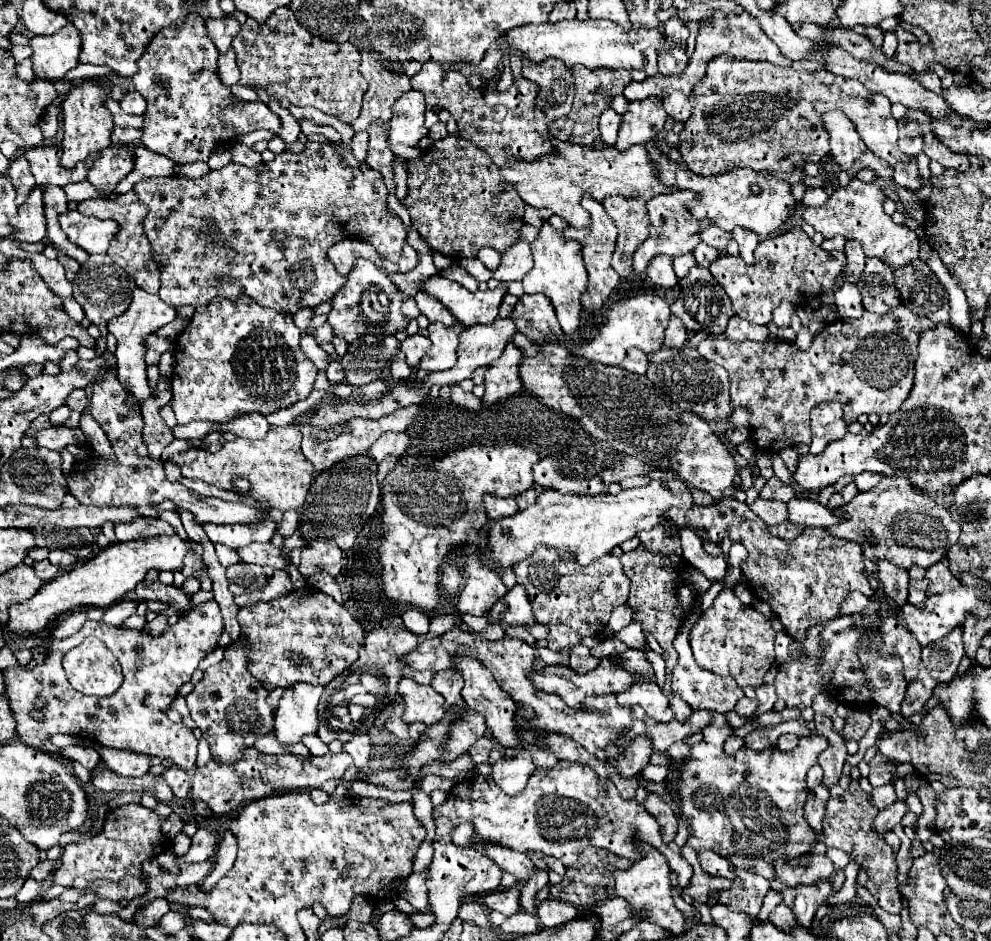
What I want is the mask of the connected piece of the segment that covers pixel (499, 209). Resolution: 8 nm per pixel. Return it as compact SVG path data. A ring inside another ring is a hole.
M446 136L434 142L430 148L422 152L420 158L408 160L408 194L402 200L404 208L410 212L412 226L424 236L430 248L438 250L440 254L462 260L462 258L476 258L478 250L490 246L498 252L506 252L518 240L518 230L524 224L524 202L518 198L512 186L500 182L500 168L472 142L464 138Z

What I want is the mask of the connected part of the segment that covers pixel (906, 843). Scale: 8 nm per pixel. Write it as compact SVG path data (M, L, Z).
M899 823L893 828L893 832L897 834L901 840L900 849L896 855L896 862L898 864L898 888L906 883L908 872L912 866L912 858L910 857L911 840L904 832L904 826Z

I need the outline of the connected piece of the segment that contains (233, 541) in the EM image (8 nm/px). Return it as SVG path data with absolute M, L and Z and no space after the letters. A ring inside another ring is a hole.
M266 516L266 520L258 526L242 526L242 524L232 524L232 526L214 526L214 524L204 524L202 526L206 536L212 542L222 542L228 548L242 548L244 544L250 542L268 542L274 534L276 524Z

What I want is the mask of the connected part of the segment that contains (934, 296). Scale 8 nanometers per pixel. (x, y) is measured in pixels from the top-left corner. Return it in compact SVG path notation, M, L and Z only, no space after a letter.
M920 258L914 264L896 270L896 286L902 294L904 304L926 298L930 300L930 304L940 304L944 310L948 308L948 294L944 286L938 282L936 274L928 268L928 264Z

